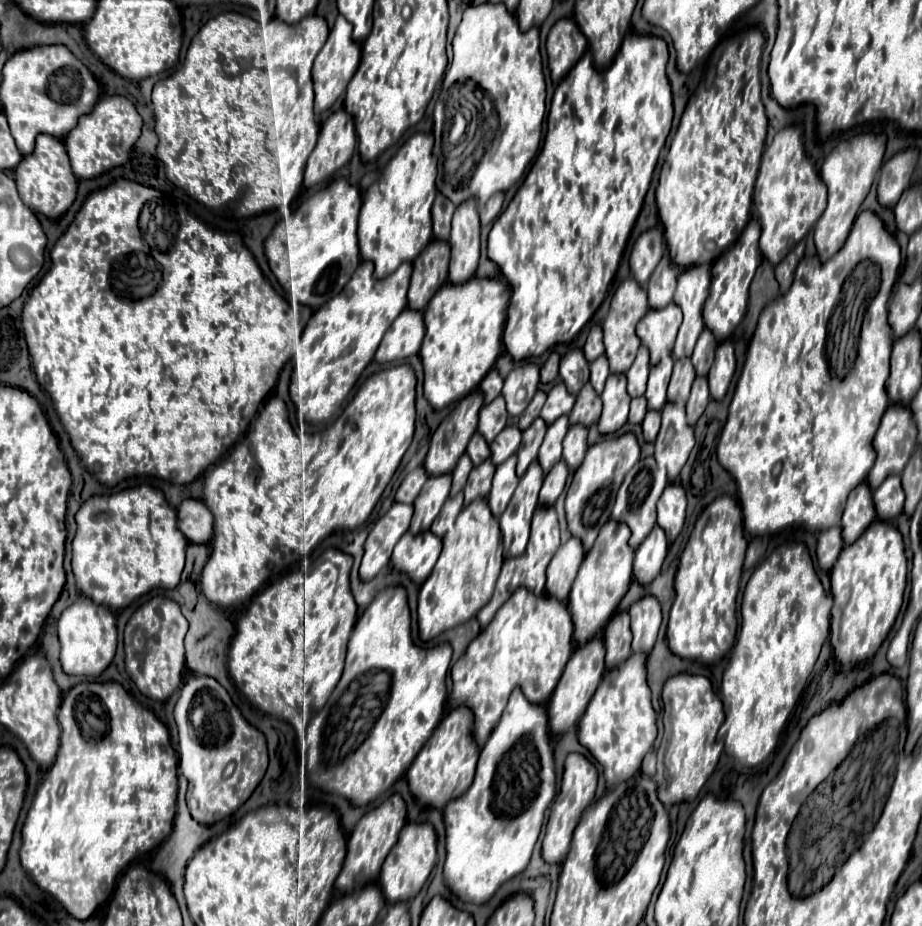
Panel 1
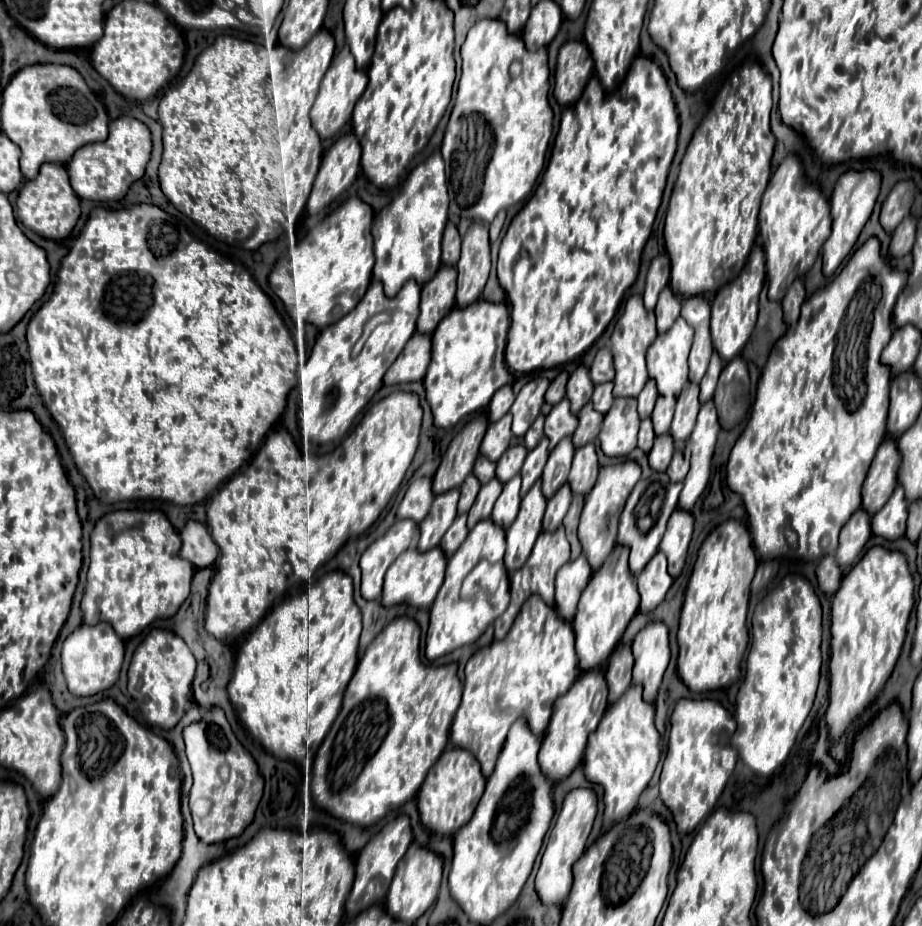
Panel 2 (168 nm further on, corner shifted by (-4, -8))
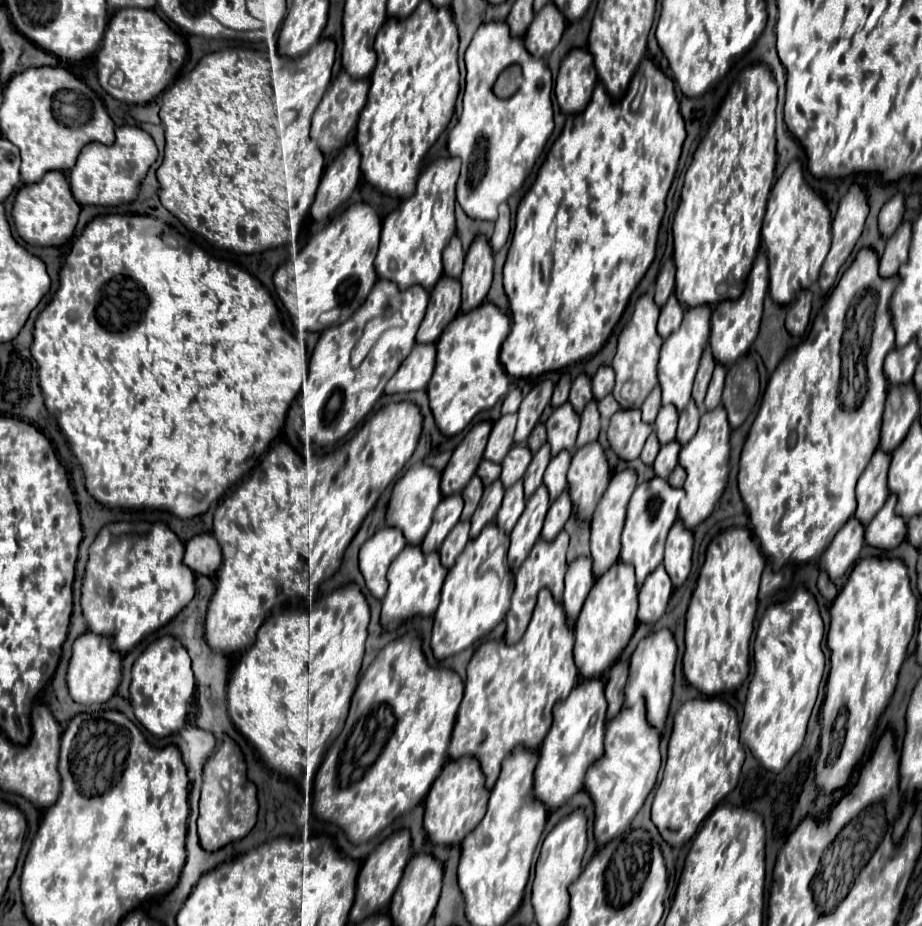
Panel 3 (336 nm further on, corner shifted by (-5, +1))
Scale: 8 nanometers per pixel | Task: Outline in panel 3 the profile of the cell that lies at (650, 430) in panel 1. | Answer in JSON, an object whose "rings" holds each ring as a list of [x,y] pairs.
{"rings":[[[676,440],[660,446],[660,452],[658,452],[656,460],[654,460],[654,472],[656,472],[656,476],[668,478],[668,474],[678,464],[678,450],[680,450],[680,444]]]}

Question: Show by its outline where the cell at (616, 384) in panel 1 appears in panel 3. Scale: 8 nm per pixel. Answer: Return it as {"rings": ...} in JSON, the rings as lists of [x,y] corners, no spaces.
{"rings":[[[620,408],[616,414],[612,414],[608,430],[606,430],[610,448],[622,460],[638,458],[650,432],[652,432],[652,426],[642,422],[638,408],[636,410]]]}

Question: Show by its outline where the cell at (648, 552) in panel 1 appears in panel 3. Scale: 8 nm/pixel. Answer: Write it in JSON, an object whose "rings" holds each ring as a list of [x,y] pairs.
{"rings":[[[660,564],[652,574],[648,574],[648,578],[644,580],[644,584],[640,588],[638,620],[654,624],[666,612],[670,594],[672,594],[672,582],[670,582],[664,566]]]}

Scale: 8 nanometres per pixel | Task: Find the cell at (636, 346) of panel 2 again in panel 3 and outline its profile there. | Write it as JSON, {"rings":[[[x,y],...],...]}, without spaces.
{"rings":[[[652,292],[642,294],[634,304],[632,318],[628,320],[628,324],[622,328],[618,336],[616,354],[612,360],[612,368],[616,372],[616,386],[612,390],[612,396],[618,400],[622,408],[640,408],[648,392],[658,384],[656,364],[658,364],[660,346],[662,346],[662,338],[656,332],[658,314],[660,314],[660,308],[654,304]]]}

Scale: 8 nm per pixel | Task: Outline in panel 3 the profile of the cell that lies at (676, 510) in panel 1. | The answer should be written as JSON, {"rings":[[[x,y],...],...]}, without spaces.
{"rings":[[[676,520],[672,530],[668,532],[666,552],[664,552],[664,568],[666,568],[674,588],[682,586],[682,582],[690,574],[692,542],[694,542],[692,532],[684,530],[684,526],[680,526],[680,520]]]}

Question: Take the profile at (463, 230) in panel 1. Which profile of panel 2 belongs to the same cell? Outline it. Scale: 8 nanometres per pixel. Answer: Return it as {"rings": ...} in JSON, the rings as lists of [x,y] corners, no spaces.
{"rings":[[[473,223],[463,237],[461,259],[457,265],[457,307],[463,309],[481,299],[491,271],[489,233],[483,223]]]}

